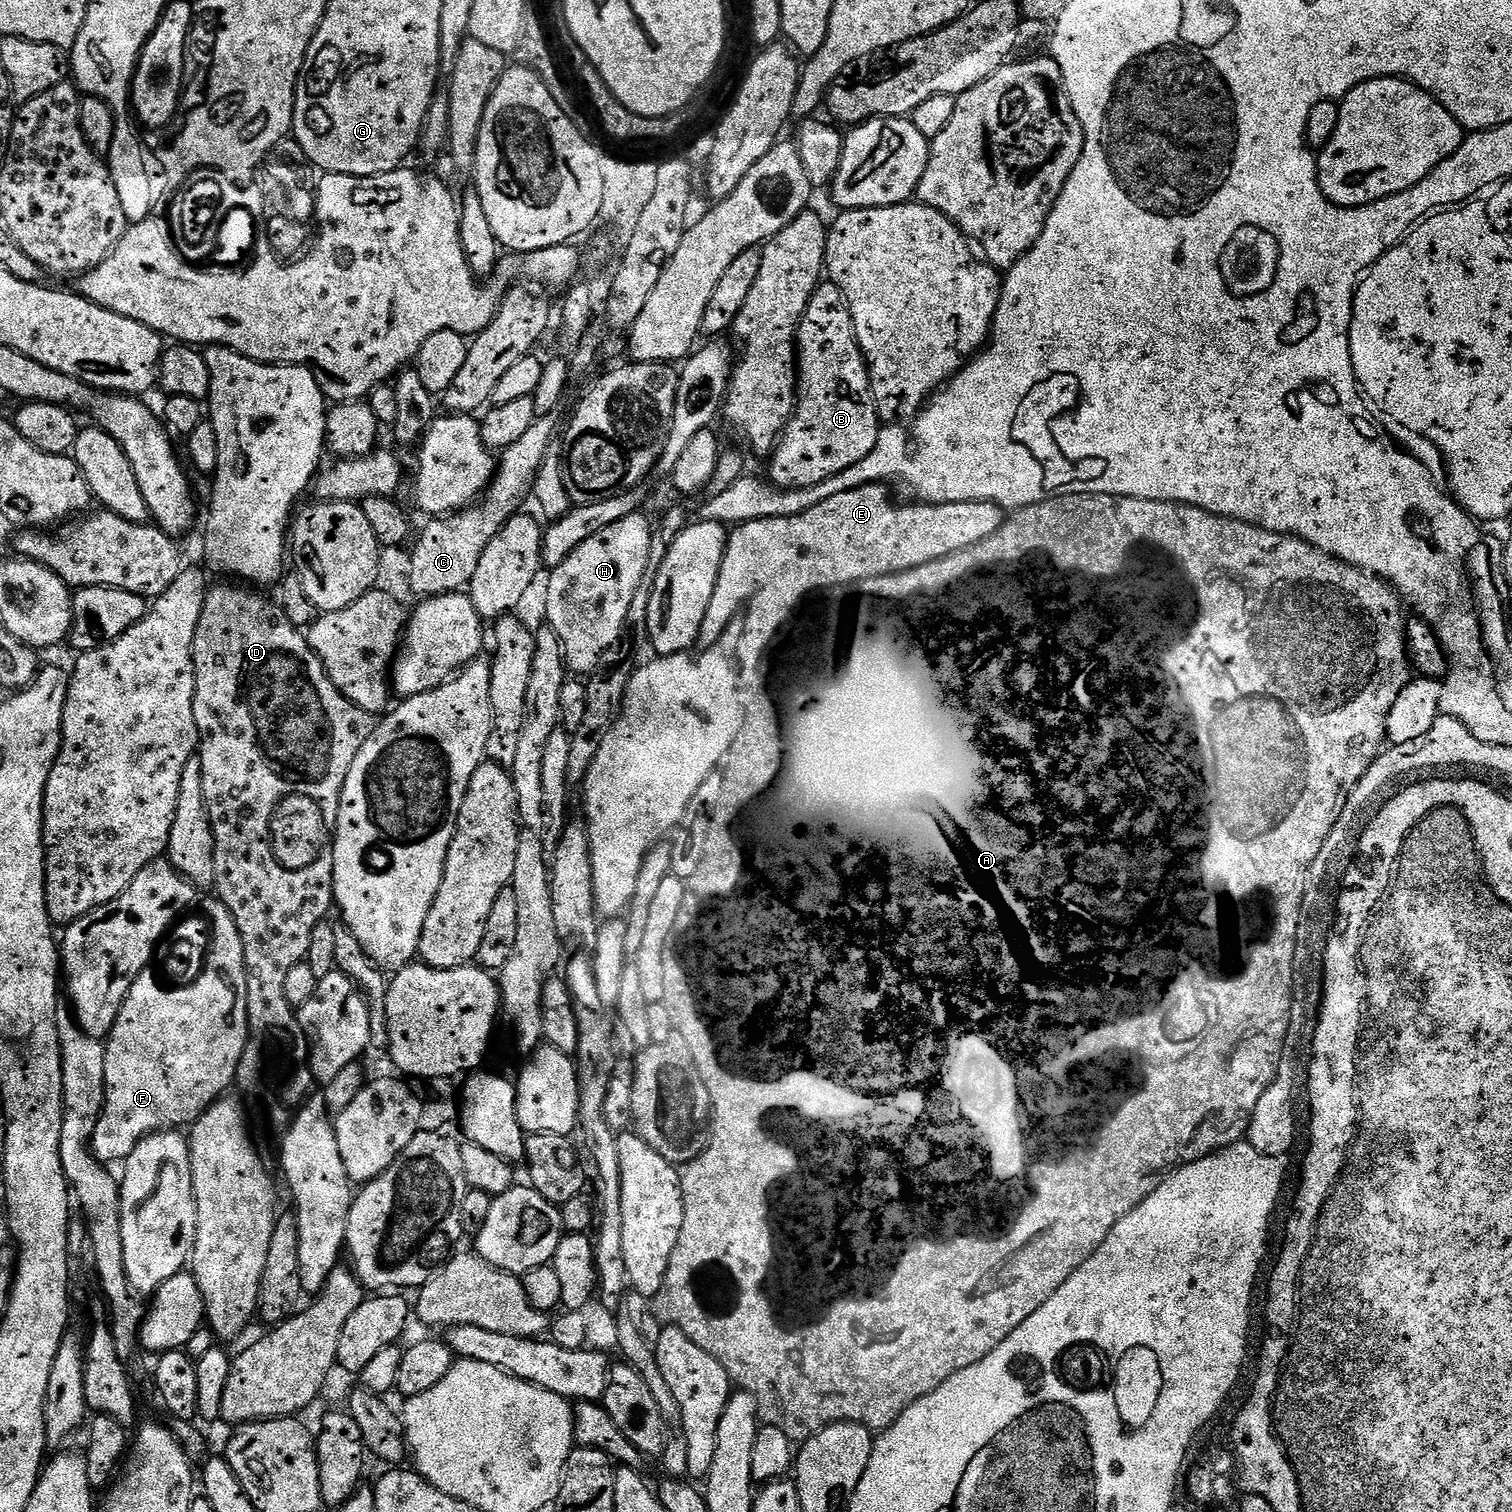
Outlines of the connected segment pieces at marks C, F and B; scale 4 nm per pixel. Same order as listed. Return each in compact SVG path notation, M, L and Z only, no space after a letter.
M553 414L537 418L523 439L523 446L503 449L501 456L504 457L499 457L492 483L479 502L427 521L429 524L421 530L420 537L412 548L412 561L408 564L408 584L416 598L464 592L471 585L474 570L478 570L478 562L482 562L482 554L486 554L486 546L490 546L506 521L523 509L520 507L523 506L524 499L527 501L531 497L534 478L542 466L545 449L552 438L548 436L555 434L556 427L557 432L561 427L558 417L559 415Z
M212 898L206 909L206 915L216 923L216 944L212 944L212 964L208 964L208 976L196 984L196 988L188 988L188 992L168 992L162 991L162 983L151 976L151 971L146 970L130 986L130 994L125 998L122 1010L114 1022L112 1032L107 1036L104 1044L106 1054L106 1098L104 1099L104 1113L94 1130L92 1139L92 1153L97 1160L105 1166L112 1166L112 1163L123 1162L128 1159L128 1155L138 1146L140 1140L151 1136L154 1132L165 1130L176 1130L185 1124L191 1125L199 1117L201 1112L205 1112L209 1106L215 1104L217 1100L225 1095L224 1092L231 1086L232 1080L237 1079L236 1071L238 1066L245 1059L244 1048L248 1045L248 1007L246 1006L246 990L248 989L248 967L244 961L244 947L242 946L242 934L238 934L238 925L234 922L234 914L226 910L226 906L218 898Z
M831 282L817 284L806 306L800 325L796 327L796 351L798 353L798 399L796 411L784 428L771 453L772 465L768 472L771 483L780 490L818 486L842 470L861 464L874 450L880 437L882 421L876 413L876 400L872 397L872 383L868 377L868 364L856 341L856 331L848 304L840 293L840 287Z

